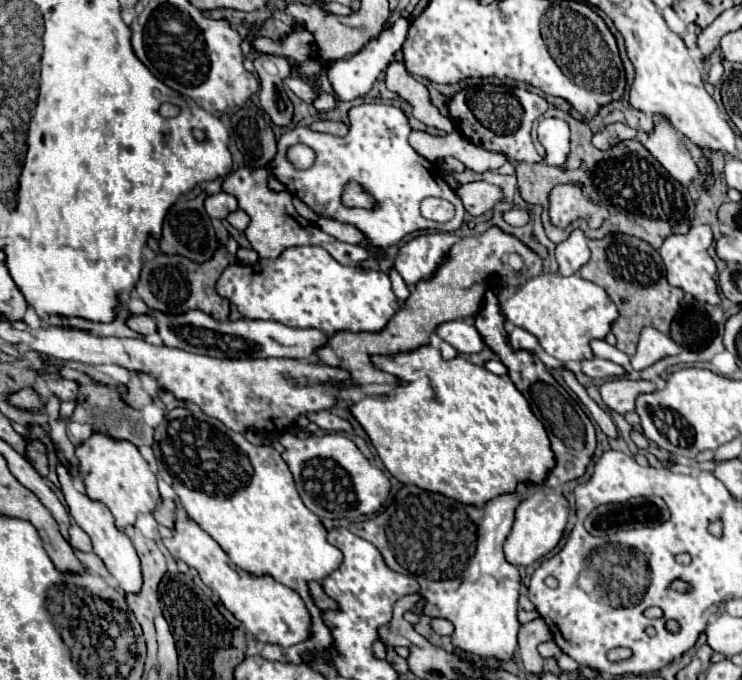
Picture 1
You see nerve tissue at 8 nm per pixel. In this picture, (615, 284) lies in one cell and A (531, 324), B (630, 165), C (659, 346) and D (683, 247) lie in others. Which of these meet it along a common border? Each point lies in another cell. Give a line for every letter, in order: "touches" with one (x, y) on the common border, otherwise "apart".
A: touches (607, 294)
B: touches (627, 234)
C: touches (640, 334)
D: touches (666, 276)

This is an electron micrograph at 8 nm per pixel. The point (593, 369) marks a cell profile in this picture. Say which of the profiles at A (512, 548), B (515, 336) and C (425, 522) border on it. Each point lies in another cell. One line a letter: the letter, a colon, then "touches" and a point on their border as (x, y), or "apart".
A: apart
B: apart
C: apart

